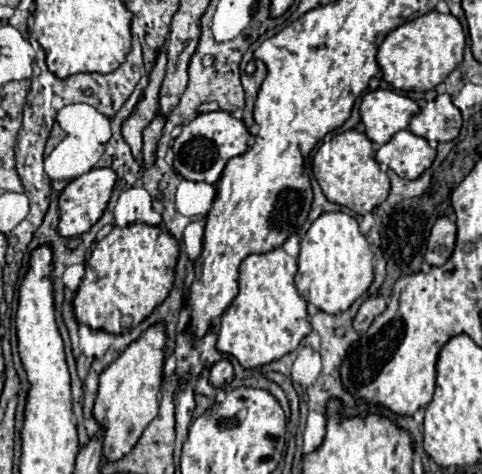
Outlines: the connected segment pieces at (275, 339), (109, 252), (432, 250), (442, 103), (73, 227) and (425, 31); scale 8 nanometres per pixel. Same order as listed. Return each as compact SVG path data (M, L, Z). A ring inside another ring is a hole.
M277 248L275 252L267 254L247 256L247 260L243 260L239 268L239 292L231 302L231 306L221 316L221 326L217 332L217 350L235 356L245 370L275 362L281 356L297 350L299 342L311 332L311 326L307 318L307 302L299 296L293 282L295 274L297 274L297 260L291 258L283 248Z
M113 226L85 262L85 278L73 298L77 322L109 334L121 334L139 326L167 298L173 286L177 256L179 242L161 226Z
M441 216L435 222L431 236L427 240L425 262L431 266L445 264L453 252L453 244L455 244L455 224L451 220L447 220L445 216Z
M441 94L431 106L413 116L409 130L429 142L455 140L461 130L461 112L453 106L449 94Z
M93 168L93 170L85 172L83 176L71 180L59 196L59 210L61 210L59 234L69 238L69 236L77 236L77 234L87 232L101 218L103 210L107 208L115 180L117 180L117 176L111 168Z
M433 10L387 34L379 46L377 62L385 82L389 82L393 88L401 92L425 92L441 84L447 74L463 60L463 48L465 34L459 20L451 14L439 14Z

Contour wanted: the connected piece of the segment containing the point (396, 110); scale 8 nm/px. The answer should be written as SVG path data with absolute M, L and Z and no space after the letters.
M375 90L363 96L359 110L367 138L375 144L385 144L395 132L407 128L411 116L419 112L419 106L397 92Z

